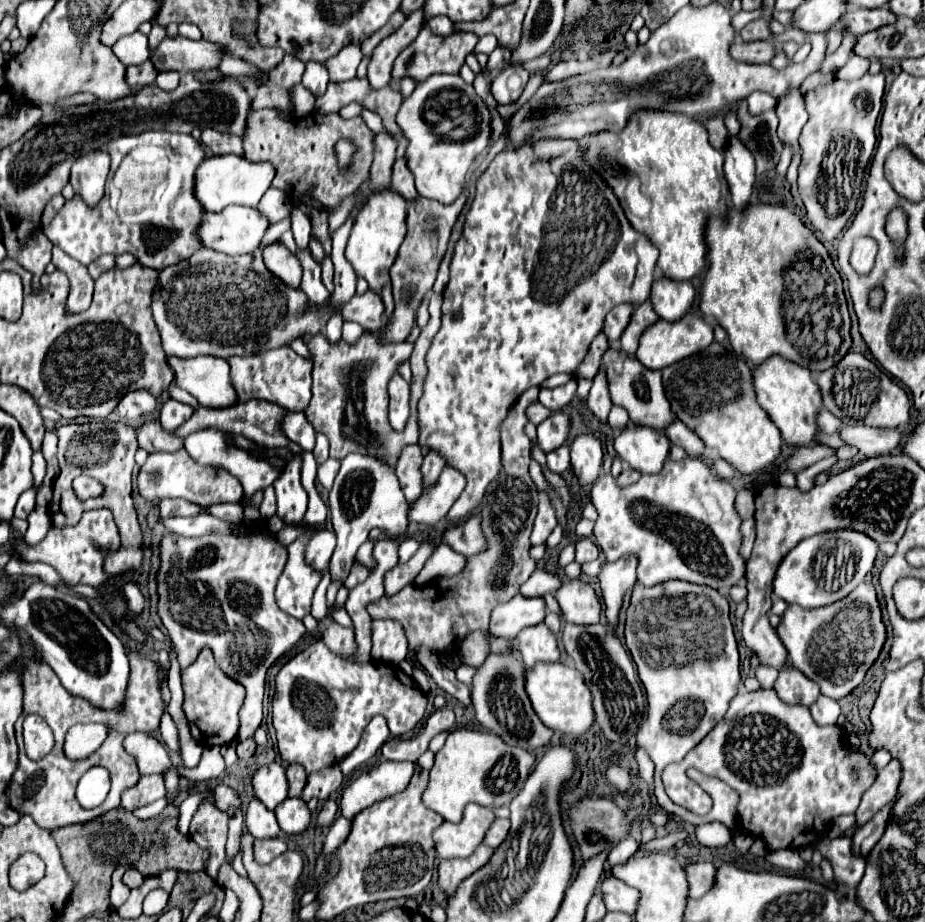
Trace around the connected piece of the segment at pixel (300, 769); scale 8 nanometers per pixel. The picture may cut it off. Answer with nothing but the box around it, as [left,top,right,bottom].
[286,764,308,798]

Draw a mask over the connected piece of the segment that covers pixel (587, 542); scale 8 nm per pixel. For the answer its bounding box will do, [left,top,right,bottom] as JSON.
[576,538,600,564]

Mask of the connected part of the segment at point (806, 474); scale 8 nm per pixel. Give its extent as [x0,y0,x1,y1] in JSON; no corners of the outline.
[796,456,838,492]

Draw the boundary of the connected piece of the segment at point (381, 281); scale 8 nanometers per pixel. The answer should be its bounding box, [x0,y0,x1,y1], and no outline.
[346,190,406,316]

